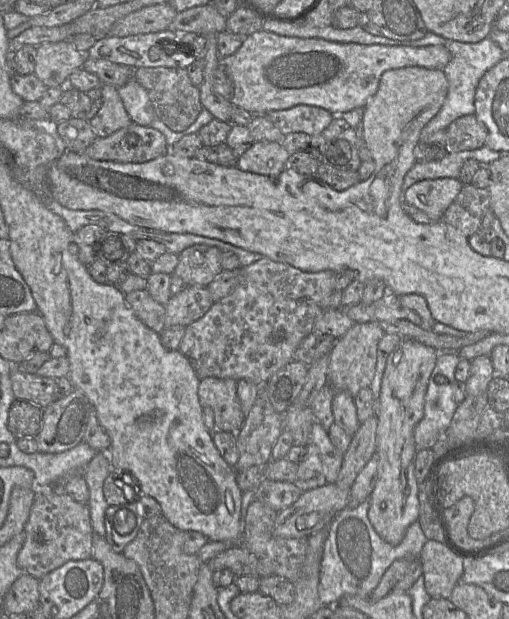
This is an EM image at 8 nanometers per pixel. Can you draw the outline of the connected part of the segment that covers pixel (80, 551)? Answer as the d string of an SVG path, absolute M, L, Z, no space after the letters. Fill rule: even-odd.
M36 488L29 520L25 526L24 543L17 554L23 574L40 580L68 561L92 558L93 528L89 508L67 494L56 494L52 488Z

